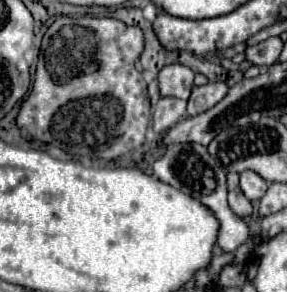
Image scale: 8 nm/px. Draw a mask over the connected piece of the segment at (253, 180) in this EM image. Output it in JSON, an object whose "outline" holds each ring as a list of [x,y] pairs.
{"outline":[[[246,170],[240,174],[240,190],[248,200],[260,200],[268,190],[268,182],[262,180],[256,172]]]}

